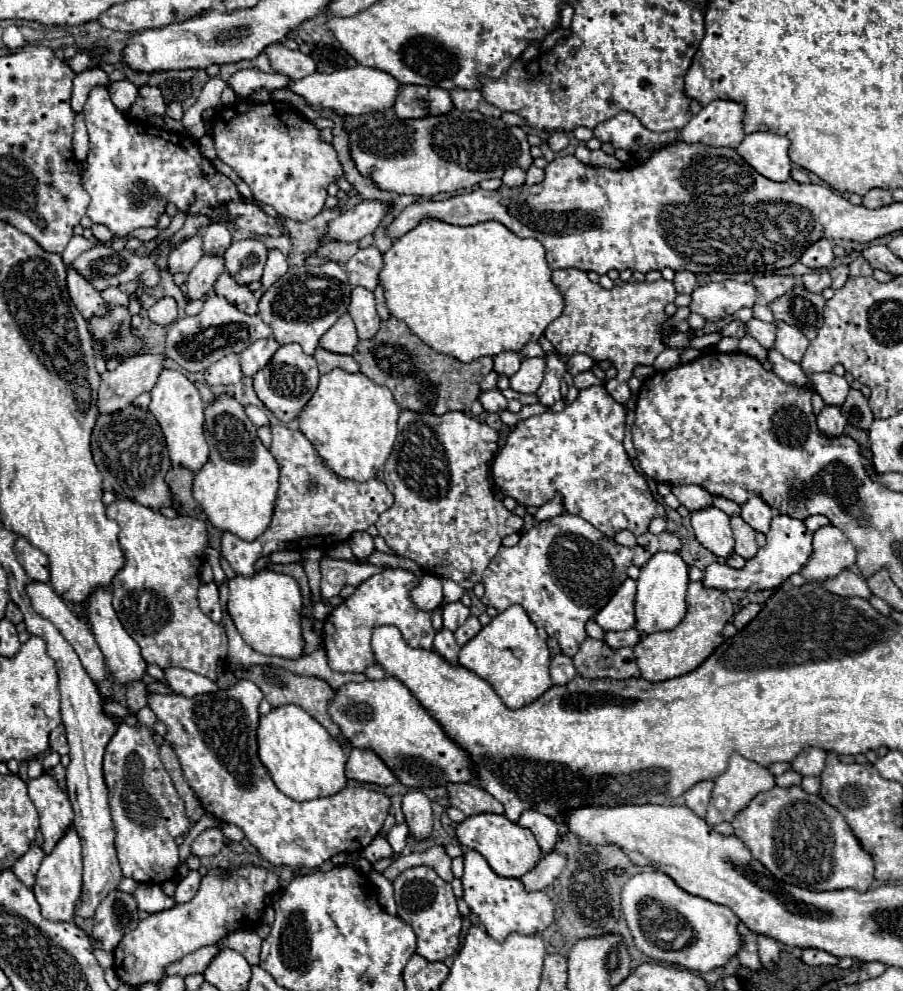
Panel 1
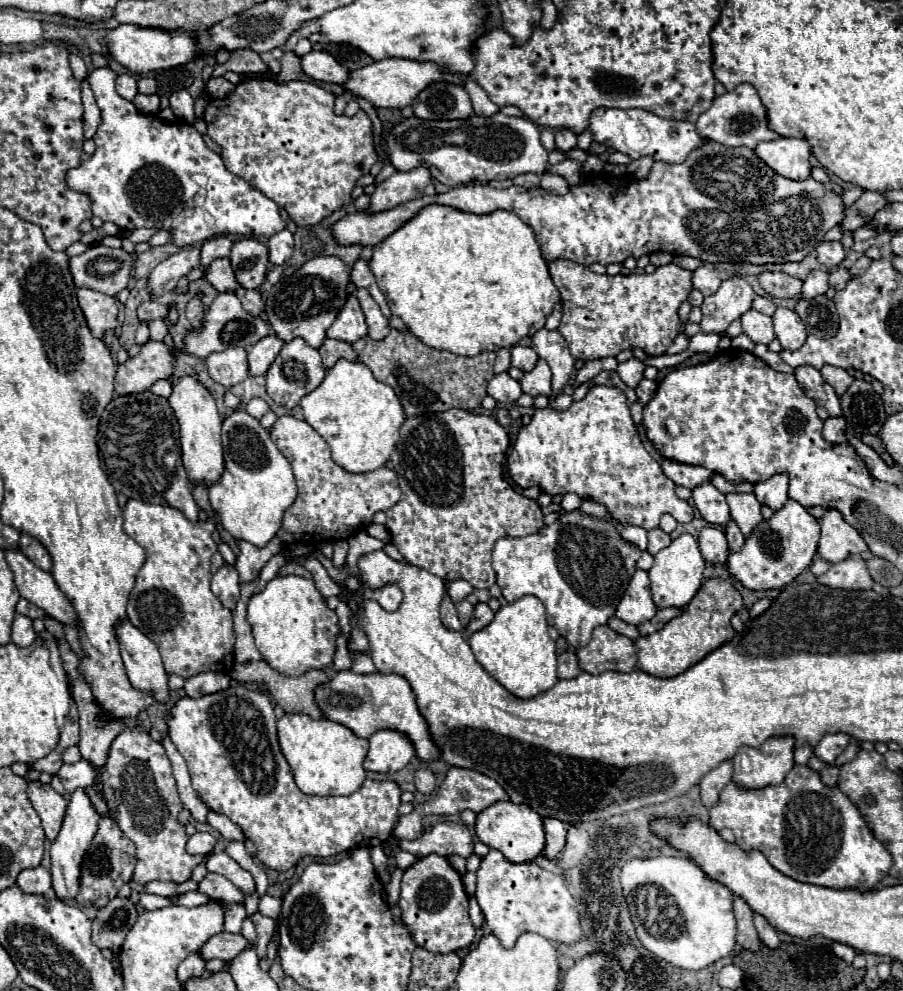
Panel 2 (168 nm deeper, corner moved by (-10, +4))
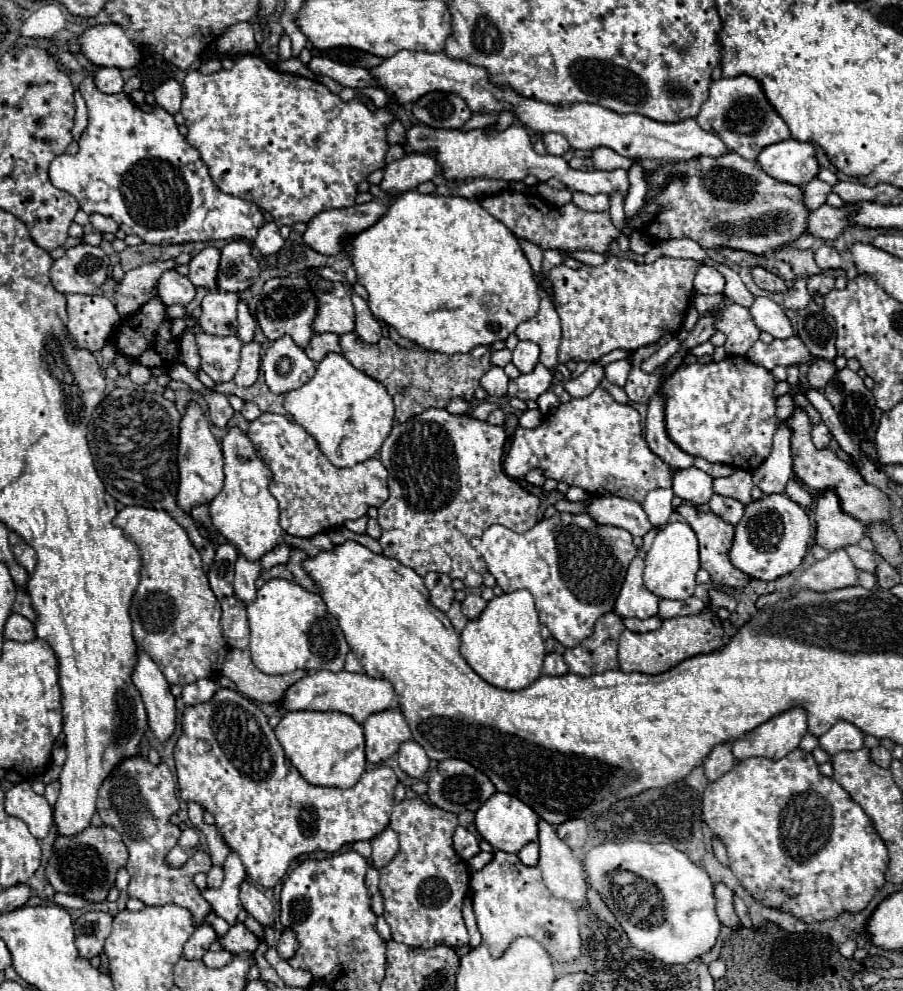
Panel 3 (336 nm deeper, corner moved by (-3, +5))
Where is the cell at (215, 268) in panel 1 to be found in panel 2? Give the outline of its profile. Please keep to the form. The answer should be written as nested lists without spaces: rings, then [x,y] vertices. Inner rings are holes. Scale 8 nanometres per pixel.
[[[194,296],[188,306],[186,306],[186,318],[190,322],[192,328],[200,328],[202,318],[204,318],[204,304],[202,304],[202,296]]]

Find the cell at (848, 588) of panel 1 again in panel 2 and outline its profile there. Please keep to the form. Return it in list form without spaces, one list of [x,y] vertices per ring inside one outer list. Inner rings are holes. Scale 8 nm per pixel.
[[[852,556],[848,560],[832,564],[828,572],[816,578],[816,582],[830,588],[842,588],[842,590],[870,590],[872,588],[872,578],[866,570],[864,560],[852,558]]]

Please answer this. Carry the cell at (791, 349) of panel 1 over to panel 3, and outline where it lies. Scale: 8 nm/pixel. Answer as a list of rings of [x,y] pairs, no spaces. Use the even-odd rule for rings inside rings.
[[[757,297],[753,301],[749,313],[751,313],[755,325],[761,331],[771,333],[775,339],[789,339],[795,333],[789,317],[785,315],[785,309],[781,305],[777,305],[775,301],[771,301],[769,297]]]

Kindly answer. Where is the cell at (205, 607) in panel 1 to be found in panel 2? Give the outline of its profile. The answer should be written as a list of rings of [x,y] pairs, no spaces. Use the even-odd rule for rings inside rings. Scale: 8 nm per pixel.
[[[224,564],[218,568],[218,572],[212,576],[212,592],[220,598],[220,602],[234,610],[236,600],[240,598],[240,580],[238,570],[232,564]]]

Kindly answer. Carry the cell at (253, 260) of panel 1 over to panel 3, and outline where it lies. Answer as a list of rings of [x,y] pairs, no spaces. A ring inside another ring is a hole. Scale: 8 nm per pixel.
[[[235,239],[223,247],[217,283],[223,291],[241,293],[255,283],[255,273],[259,265],[251,253],[251,243]]]

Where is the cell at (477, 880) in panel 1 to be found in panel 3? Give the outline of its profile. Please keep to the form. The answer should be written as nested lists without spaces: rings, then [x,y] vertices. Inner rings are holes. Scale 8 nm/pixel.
[[[493,849],[493,859],[481,871],[471,873],[469,887],[477,927],[493,957],[503,955],[513,939],[529,935],[537,939],[555,961],[563,963],[577,959],[581,937],[575,907],[565,899],[557,899],[545,887],[539,867],[527,867],[517,855]]]

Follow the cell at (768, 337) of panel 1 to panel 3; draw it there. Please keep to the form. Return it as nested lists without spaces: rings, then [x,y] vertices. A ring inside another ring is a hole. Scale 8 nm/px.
[[[727,303],[721,319],[717,319],[715,329],[727,335],[725,351],[729,355],[745,355],[761,333],[749,311],[737,303]]]

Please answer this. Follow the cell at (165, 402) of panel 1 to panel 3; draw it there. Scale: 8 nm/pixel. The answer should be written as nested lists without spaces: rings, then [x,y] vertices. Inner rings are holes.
[[[189,401],[185,415],[179,423],[179,493],[177,501],[185,511],[195,507],[197,503],[209,503],[223,487],[223,453],[221,445],[211,433],[209,419],[197,401]]]

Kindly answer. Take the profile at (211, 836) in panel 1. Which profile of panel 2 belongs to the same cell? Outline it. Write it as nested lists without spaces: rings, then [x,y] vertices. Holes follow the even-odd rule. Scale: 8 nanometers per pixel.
[[[196,832],[194,836],[190,836],[190,840],[186,844],[186,852],[188,854],[210,854],[214,844],[216,844],[216,838],[212,834]]]

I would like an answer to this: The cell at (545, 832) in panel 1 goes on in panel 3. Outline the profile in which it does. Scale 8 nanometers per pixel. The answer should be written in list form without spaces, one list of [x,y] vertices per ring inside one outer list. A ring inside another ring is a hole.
[[[543,819],[539,821],[539,869],[553,895],[573,903],[573,907],[585,907],[587,883],[581,861],[561,843],[555,827]]]

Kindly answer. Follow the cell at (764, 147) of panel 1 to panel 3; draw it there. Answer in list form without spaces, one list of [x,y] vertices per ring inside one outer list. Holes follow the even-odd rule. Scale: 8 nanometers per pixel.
[[[795,139],[763,147],[757,155],[757,163],[773,179],[801,187],[805,187],[819,171],[813,145]]]

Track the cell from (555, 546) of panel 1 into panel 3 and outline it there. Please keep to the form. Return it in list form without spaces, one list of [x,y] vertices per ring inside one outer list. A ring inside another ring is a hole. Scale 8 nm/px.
[[[555,513],[549,519],[541,519],[527,533],[513,533],[507,527],[491,525],[481,539],[481,555],[487,563],[489,573],[495,577],[497,585],[505,593],[513,593],[517,589],[527,589],[537,605],[541,615],[541,623],[553,633],[553,637],[565,647],[577,647],[583,639],[593,633],[595,621],[613,611],[615,599],[621,591],[625,571],[631,559],[637,555],[637,547],[633,545],[633,537],[621,529],[611,525],[599,525],[591,515],[571,515],[571,513]]]

